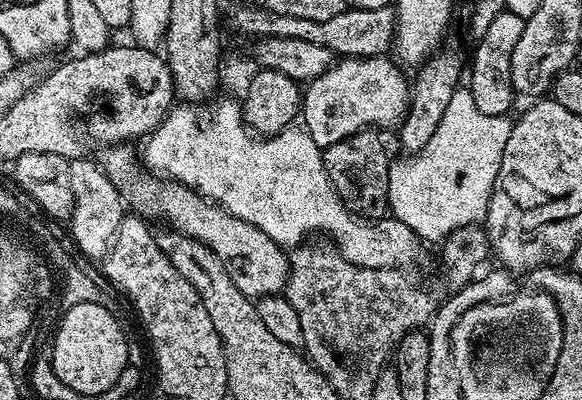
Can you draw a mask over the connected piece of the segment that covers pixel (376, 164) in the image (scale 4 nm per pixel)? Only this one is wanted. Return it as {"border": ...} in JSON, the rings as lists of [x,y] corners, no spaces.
{"border":[[[377,130],[356,132],[335,142],[323,152],[323,166],[335,194],[347,206],[347,210],[362,220],[379,220],[389,212],[388,170],[391,155],[381,141],[382,133]]]}

